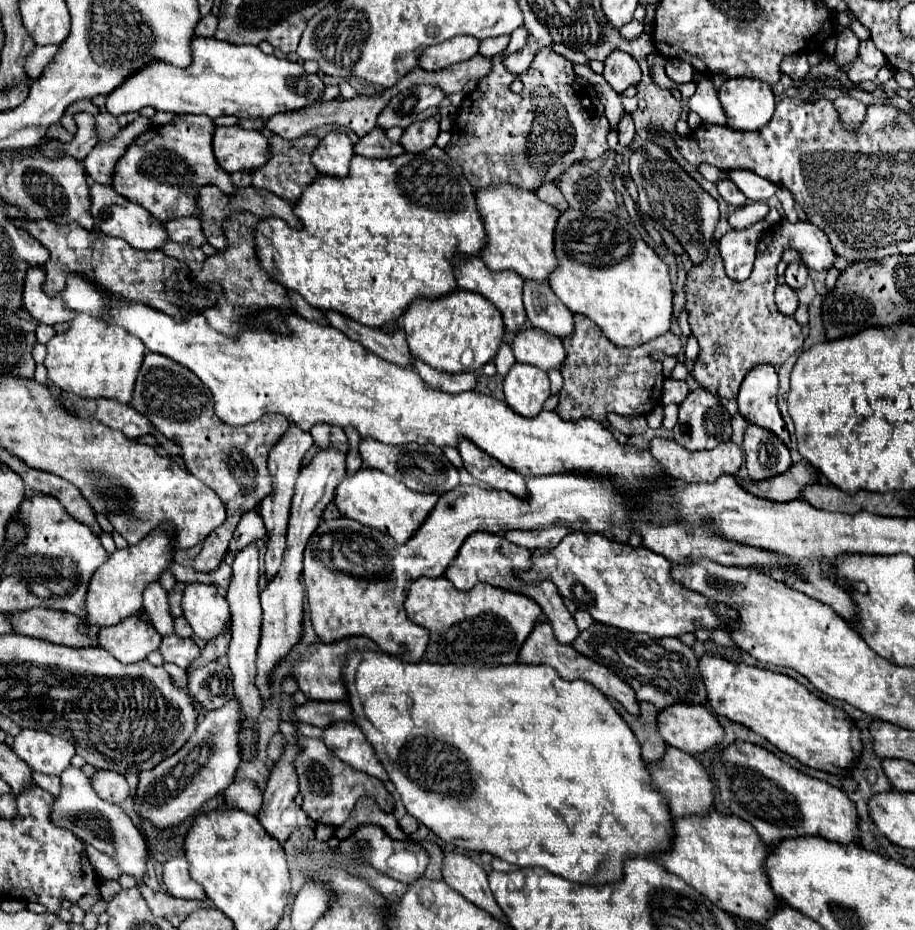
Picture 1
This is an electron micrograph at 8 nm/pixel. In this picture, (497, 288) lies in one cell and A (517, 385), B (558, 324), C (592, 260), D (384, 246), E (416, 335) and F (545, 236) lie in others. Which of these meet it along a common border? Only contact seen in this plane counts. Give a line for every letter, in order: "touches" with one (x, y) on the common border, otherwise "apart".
A: apart
B: touches (523, 302)
C: apart
D: touches (454, 273)
E: touches (489, 301)
F: touches (500, 270)

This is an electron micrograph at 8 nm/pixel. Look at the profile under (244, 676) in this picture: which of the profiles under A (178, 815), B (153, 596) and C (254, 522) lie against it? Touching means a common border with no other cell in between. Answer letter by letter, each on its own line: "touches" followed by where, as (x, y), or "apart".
A: touches (239, 700)
B: apart
C: touches (248, 544)

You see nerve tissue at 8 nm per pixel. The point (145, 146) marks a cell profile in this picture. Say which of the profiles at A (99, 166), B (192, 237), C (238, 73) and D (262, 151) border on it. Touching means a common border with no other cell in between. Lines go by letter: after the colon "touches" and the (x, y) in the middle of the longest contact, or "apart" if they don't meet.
A: touches (124, 153)
B: touches (180, 218)
C: touches (197, 114)
D: touches (215, 156)

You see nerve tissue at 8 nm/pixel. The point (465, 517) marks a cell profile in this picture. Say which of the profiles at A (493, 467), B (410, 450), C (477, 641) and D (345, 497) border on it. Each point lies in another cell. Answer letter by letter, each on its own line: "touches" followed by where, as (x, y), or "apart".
A: touches (509, 492)
B: touches (450, 489)
C: touches (410, 619)
D: touches (388, 533)

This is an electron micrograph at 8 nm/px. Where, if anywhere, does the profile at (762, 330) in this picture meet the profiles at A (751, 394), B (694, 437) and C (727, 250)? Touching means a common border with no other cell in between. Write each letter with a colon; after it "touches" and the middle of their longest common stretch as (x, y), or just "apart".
A: touches (749, 372)
B: touches (709, 392)
C: touches (753, 262)

